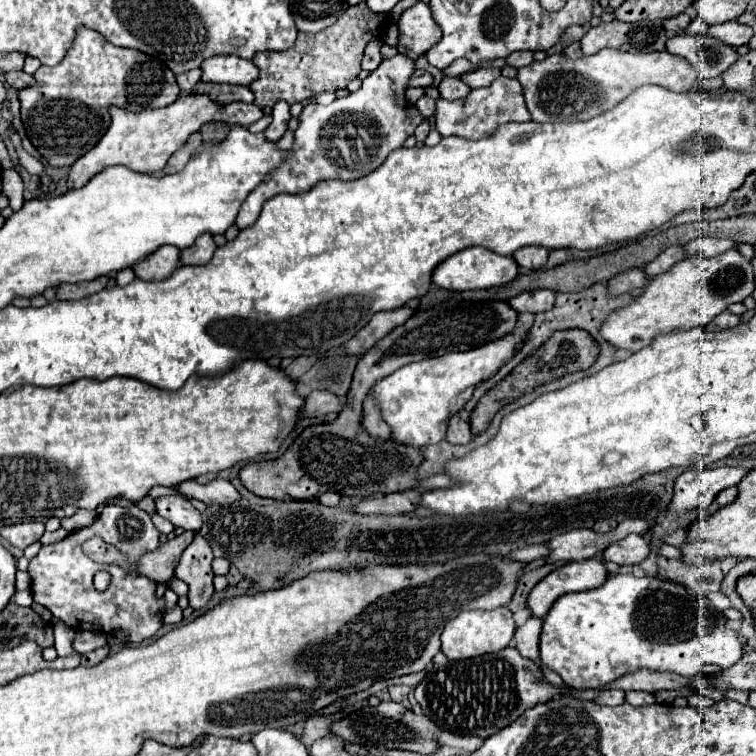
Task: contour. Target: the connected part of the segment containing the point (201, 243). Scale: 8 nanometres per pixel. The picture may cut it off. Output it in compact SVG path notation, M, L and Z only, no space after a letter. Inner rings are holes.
M199 235L197 241L193 243L193 247L181 251L181 263L183 265L203 265L203 263L211 261L215 249L217 249L217 245L211 235Z

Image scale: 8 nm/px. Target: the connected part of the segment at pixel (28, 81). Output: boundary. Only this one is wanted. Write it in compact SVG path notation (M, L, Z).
M9 71L5 73L5 83L9 87L15 87L15 89L25 89L25 87L31 87L33 85L33 75L27 75L25 71Z

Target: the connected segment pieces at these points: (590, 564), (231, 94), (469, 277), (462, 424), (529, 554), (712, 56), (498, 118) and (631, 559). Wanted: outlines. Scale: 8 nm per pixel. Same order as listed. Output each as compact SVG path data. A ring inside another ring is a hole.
M599 557L589 561L567 563L555 571L551 571L545 579L541 579L527 597L527 609L531 617L543 619L557 597L575 591L587 591L603 585L607 579L607 567Z
M197 83L193 93L209 95L213 101L219 105L227 105L233 101L243 101L243 103L253 103L253 93L249 87L237 87L237 85L217 85L217 83Z
M469 247L465 251L457 251L457 255L451 255L443 263L439 263L433 273L433 283L449 291L469 291L469 289L499 287L513 281L515 277L517 277L517 263L513 257L491 253L485 247Z
M461 411L461 413L451 417L445 439L449 443L453 443L453 445L465 445L465 443L469 443L473 439L471 427L469 427L469 413L467 411Z
M546 543L533 544L514 551L513 553L510 554L512 556L509 557L508 559L511 561L529 563L533 560L547 556L548 553L549 549Z
M679 33L667 41L667 51L685 57L697 71L701 79L717 77L727 71L737 61L737 49L713 39L711 35L687 35Z
M499 77L489 87L471 89L471 93L465 99L457 99L457 101L439 99L437 101L437 113L435 113L435 127L443 137L455 135L455 137L475 141L475 139L483 139L483 137L493 135L499 125L505 125L511 121L525 123L529 119L531 119L531 115L525 107L525 101L523 101L521 83L517 79Z
M627 535L625 539L613 543L603 551L605 563L617 563L617 565L637 565L649 555L649 543L643 539L643 535Z

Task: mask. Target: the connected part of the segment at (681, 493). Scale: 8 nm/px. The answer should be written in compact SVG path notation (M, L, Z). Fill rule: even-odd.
M715 467L715 469L687 469L675 483L675 495L671 507L675 513L685 513L697 507L707 507L713 503L715 495L747 475L745 467Z

